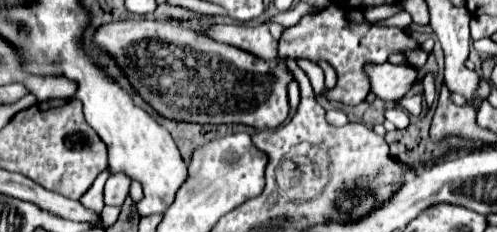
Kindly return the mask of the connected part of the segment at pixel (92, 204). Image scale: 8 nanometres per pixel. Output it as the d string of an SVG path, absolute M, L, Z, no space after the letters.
M108 169L102 171L102 173L96 177L96 181L92 183L92 187L80 197L80 203L82 203L86 209L92 209L92 211L96 211L96 213L102 211L102 207L104 207L104 201L102 201L102 187L104 187L104 183L106 183L108 177L110 177Z

